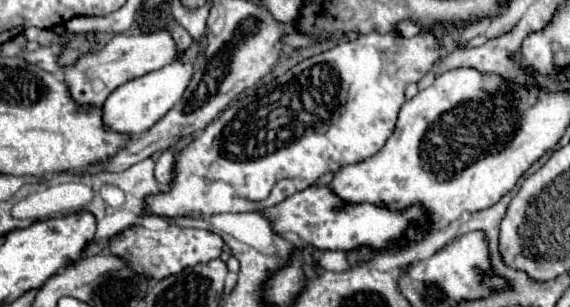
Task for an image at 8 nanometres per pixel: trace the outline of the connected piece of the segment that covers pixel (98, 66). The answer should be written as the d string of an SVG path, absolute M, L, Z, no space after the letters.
M165 29L147 33L147 35L115 35L101 51L91 53L91 55L79 59L75 65L67 67L65 83L69 85L69 91L77 103L99 107L119 85L123 85L135 77L141 77L149 71L161 69L161 67L173 63L175 57L177 57L175 39Z

